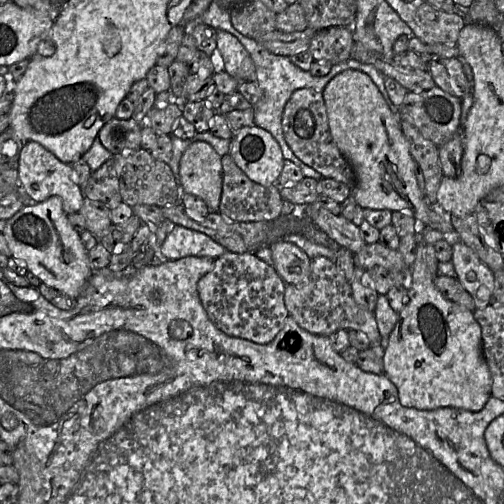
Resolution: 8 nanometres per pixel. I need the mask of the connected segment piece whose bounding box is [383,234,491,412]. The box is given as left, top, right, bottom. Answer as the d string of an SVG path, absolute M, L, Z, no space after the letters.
M423 234L416 258L410 267L408 302L398 313L384 353L383 373L393 382L400 403L418 410L453 408L470 412L480 411L491 397L491 374L482 351L481 327L473 311L454 303L441 294L434 285L429 268L426 269Z

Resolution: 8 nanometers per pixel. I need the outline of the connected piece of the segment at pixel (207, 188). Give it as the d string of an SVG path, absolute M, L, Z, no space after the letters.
M196 141L180 160L181 192L205 201L209 212L218 212L222 194L221 156L207 142Z

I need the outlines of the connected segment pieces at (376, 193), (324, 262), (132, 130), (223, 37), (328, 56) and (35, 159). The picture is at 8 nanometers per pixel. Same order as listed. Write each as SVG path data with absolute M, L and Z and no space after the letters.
M347 69L338 73L328 82L322 95L330 134L354 171L355 184L352 187L352 195L357 205L364 209L404 212L428 228L440 231L445 235L445 238L451 239L451 241L457 240L452 224L445 222L440 215L431 209L431 205L420 190L416 178L417 164L410 154L409 144L400 128L400 121L391 112L372 79L359 70Z
M324 256L311 261L311 271L307 281L301 285L286 285L284 294L288 313L306 331L321 336L329 336L340 329L354 329L365 333L371 346L381 344L381 336L374 312L359 306L351 291L351 285L335 262Z
M114 117L102 126L98 132L97 139L113 156L137 150L141 148L141 124L133 118L120 120Z
M217 30L217 50L223 58L225 72L238 81L256 81L254 62L235 36L225 30Z
M331 26L317 31L309 44L309 50L314 61L329 61L334 65L351 58L354 44L352 28Z
M26 142L20 152L18 177L21 192L31 202L42 202L52 196L62 200L66 214L79 212L84 201L82 187L73 181L73 170L70 164L58 160L50 151L37 142Z

